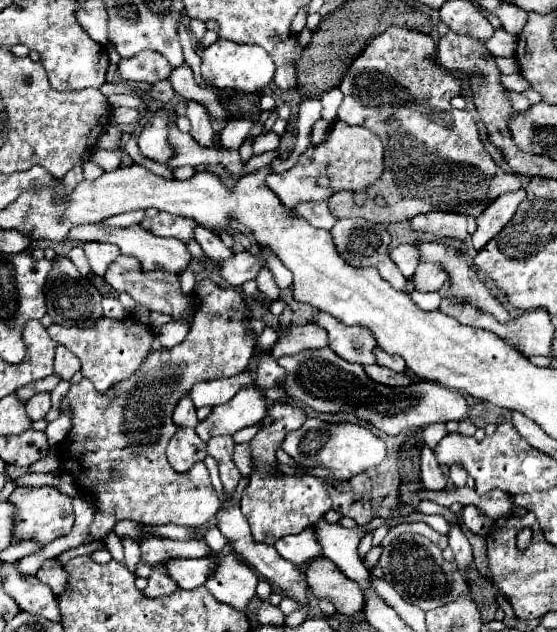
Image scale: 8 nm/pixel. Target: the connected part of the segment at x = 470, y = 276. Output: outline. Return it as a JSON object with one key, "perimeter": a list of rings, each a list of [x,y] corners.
{"perimeter":[[[419,243],[421,261],[443,263],[445,271],[451,277],[451,295],[455,299],[465,299],[469,303],[477,303],[477,307],[485,307],[485,311],[493,311],[497,319],[513,319],[513,315],[503,307],[499,299],[491,295],[491,291],[481,283],[477,271],[467,265],[461,251],[453,247],[445,247],[443,243]]]}

